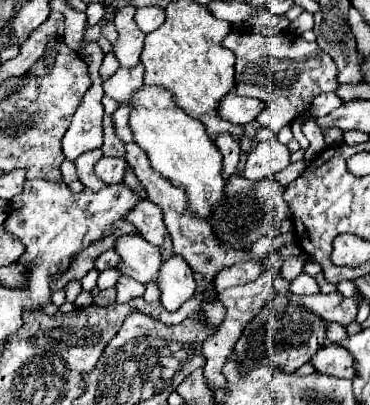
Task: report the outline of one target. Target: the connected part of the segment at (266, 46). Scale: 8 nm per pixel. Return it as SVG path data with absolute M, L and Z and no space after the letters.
M234 30L224 38L222 44L226 44L236 57L234 92L264 102L258 120L274 134L278 134L282 126L290 124L294 118L310 110L312 100L318 94L332 92L334 88L338 88L338 70L332 58L326 56L326 52L322 52L316 42L308 44L294 32L262 36L254 32Z

